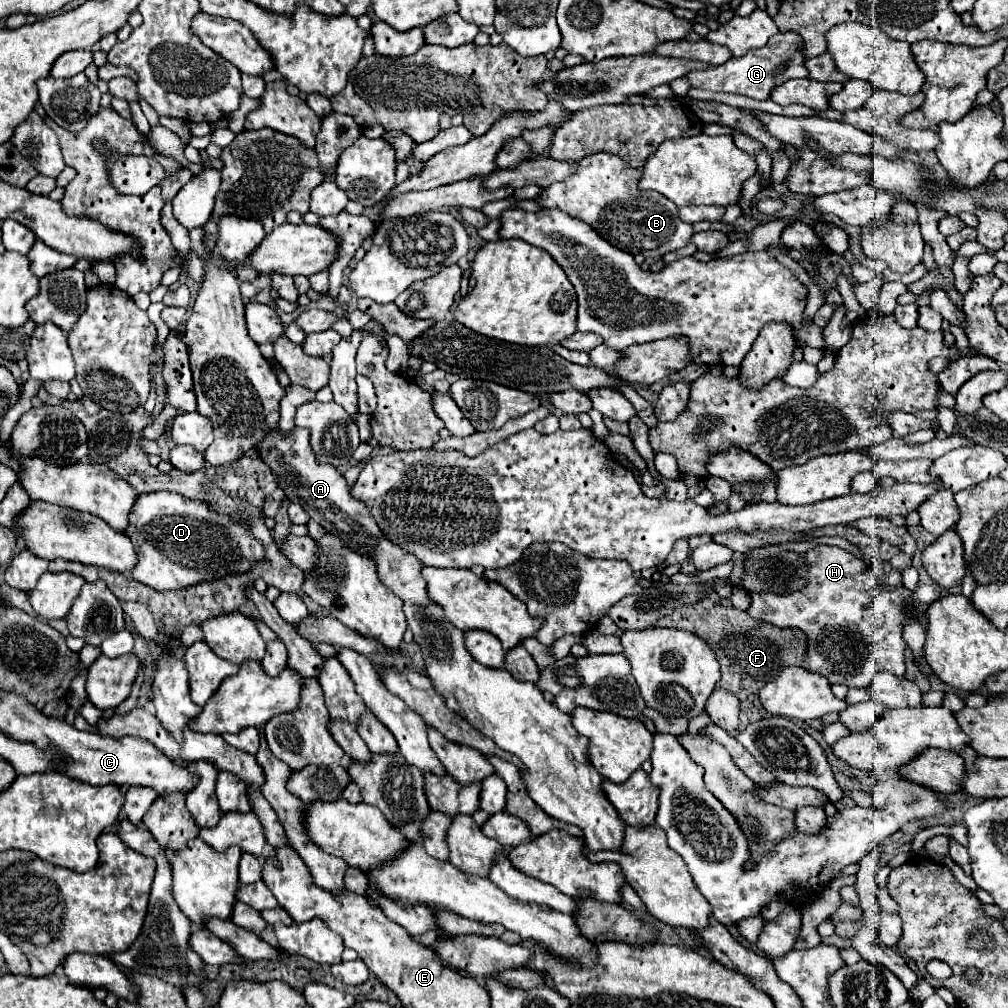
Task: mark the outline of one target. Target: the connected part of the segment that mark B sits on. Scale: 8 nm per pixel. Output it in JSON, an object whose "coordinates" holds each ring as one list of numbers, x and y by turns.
{"coordinates":[[593,154,575,162,573,174,561,182,543,188,535,202,541,208,557,208,585,224,593,226,601,238,629,254,645,254,647,258,661,258,665,252,689,244,693,228,681,222,677,206,653,190,639,190,637,182,641,170,625,166,615,154]]}

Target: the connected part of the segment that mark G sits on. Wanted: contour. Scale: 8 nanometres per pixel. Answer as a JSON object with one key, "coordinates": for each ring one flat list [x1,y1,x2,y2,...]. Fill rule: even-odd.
{"coordinates":[[795,30,779,32,773,38,769,38,769,42,765,46,749,50,741,58,729,58,725,64,715,66,713,70,689,72,687,80,693,88,711,90,711,92,731,92,731,94,749,96,755,100,767,100,779,84,783,84,791,78,807,78,809,76,809,72,803,64,805,56,801,54,801,48,803,48,803,38]]}

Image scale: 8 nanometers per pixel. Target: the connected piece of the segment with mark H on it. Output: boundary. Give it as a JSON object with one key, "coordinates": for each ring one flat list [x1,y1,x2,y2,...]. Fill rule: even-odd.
{"coordinates":[[817,544,807,552,805,560,809,566,809,578,805,588,789,594,751,592,751,606,747,614,755,620,769,622,779,628,801,630,807,636,805,668,825,676,831,684,845,684,847,688,867,688,873,682,875,674,881,670,903,676,907,650,907,644,903,640,903,626,907,620,919,620,919,612,913,606,913,594,903,586,895,590,885,590,877,576,871,574,869,562,863,556,855,556,837,546]]}

